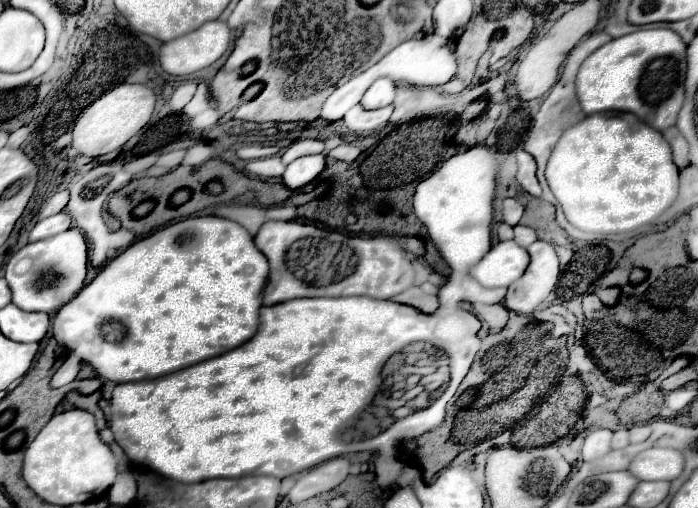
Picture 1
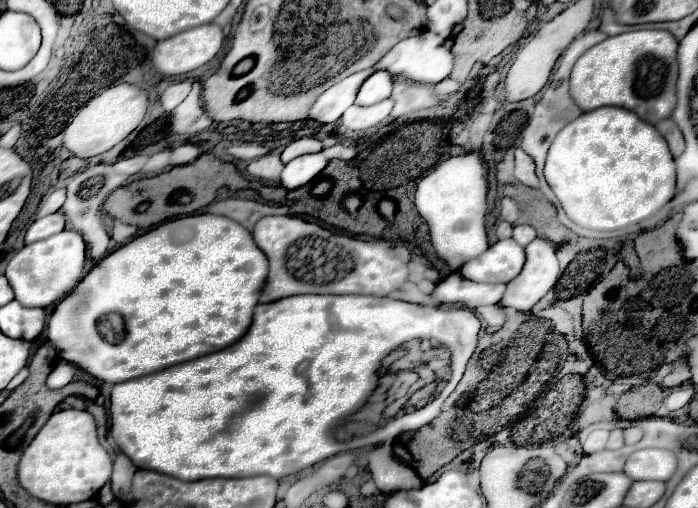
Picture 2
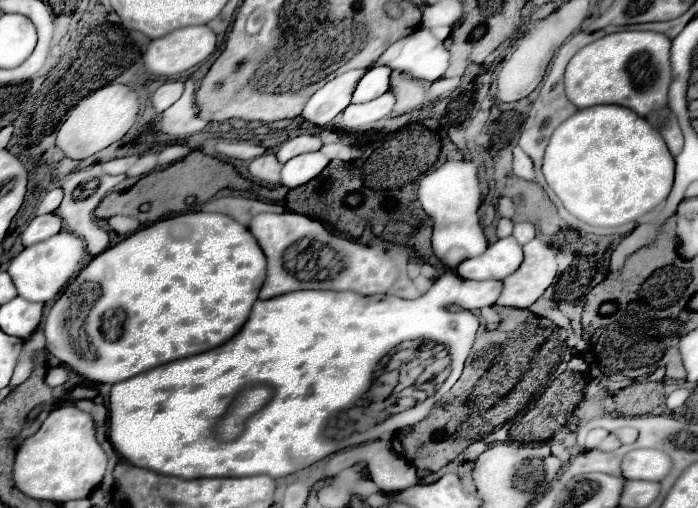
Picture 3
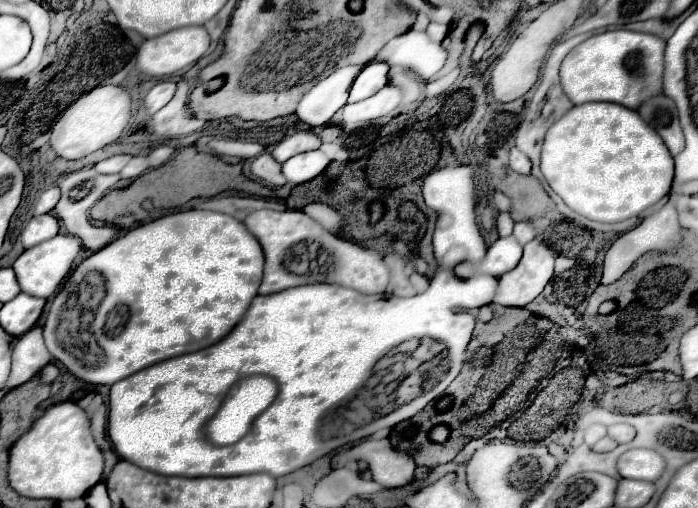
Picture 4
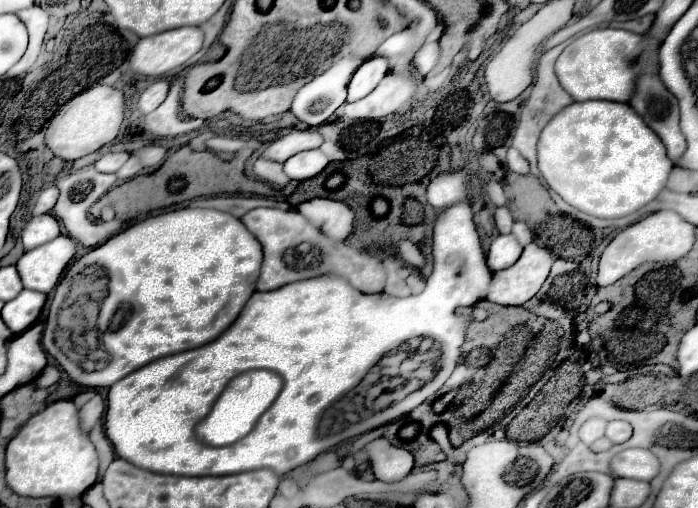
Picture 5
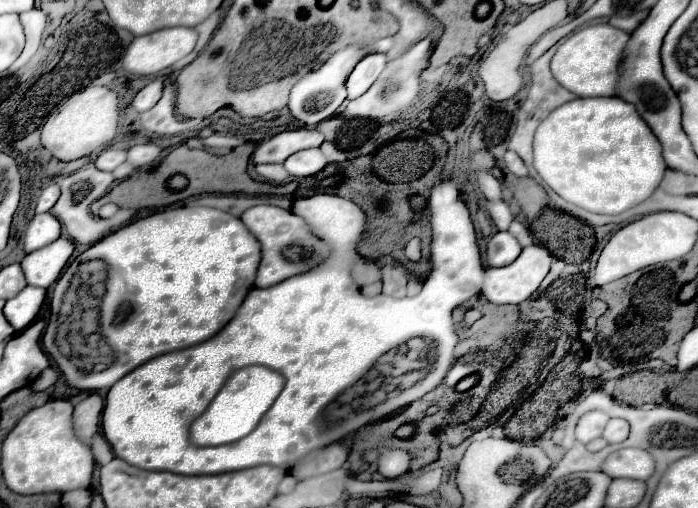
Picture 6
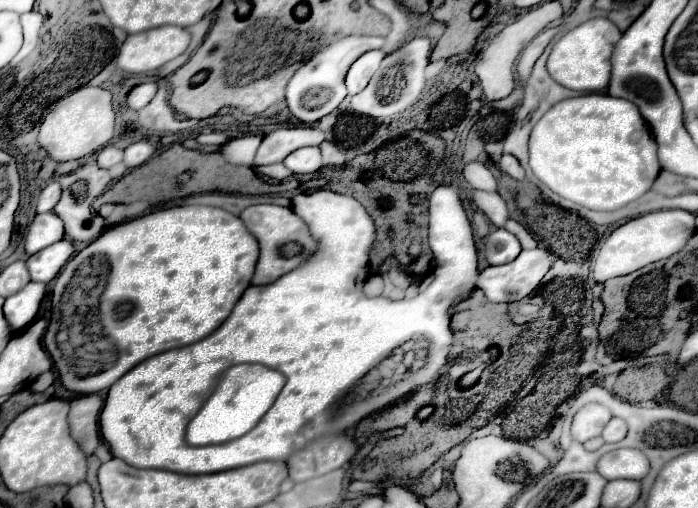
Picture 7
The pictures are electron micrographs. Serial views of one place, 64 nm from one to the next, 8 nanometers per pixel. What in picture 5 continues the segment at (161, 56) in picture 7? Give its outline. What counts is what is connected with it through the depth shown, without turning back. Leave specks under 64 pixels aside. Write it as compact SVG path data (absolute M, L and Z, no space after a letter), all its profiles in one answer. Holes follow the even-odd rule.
M192 26L140 38L128 54L128 66L134 74L160 78L194 56L202 48L202 40L202 30Z

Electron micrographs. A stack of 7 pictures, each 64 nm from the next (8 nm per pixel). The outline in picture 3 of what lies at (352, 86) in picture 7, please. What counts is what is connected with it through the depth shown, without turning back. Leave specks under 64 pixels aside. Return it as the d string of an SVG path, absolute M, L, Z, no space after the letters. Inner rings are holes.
M372 66L366 70L366 74L360 78L352 102L366 102L366 94L372 92L372 96L380 96L382 90L390 88L390 75L392 70L386 66Z

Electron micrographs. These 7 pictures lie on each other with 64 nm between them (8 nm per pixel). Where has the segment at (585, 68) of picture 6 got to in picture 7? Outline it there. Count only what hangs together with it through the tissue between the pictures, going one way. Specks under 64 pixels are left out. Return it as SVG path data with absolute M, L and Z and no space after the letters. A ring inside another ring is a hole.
M592 18L582 22L580 26L568 30L554 46L548 56L546 68L550 76L570 88L570 90L586 90L586 92L598 92L608 86L610 80L610 54L614 50L616 40L620 40L622 32L616 28L614 22L608 18Z

